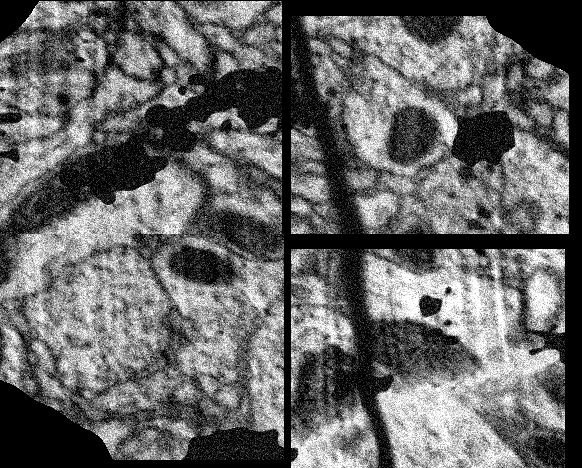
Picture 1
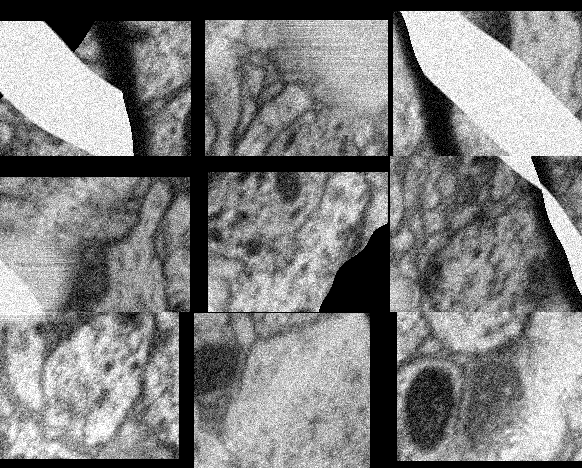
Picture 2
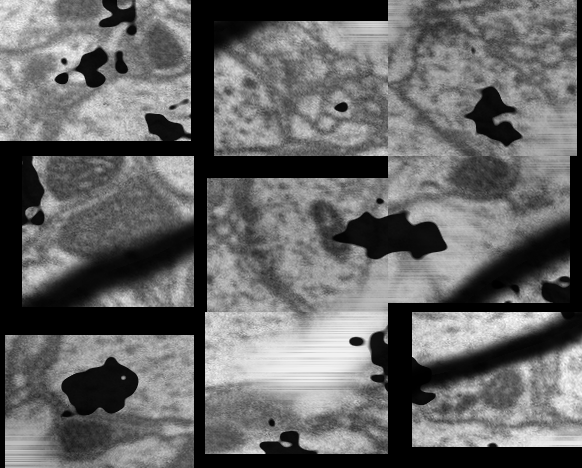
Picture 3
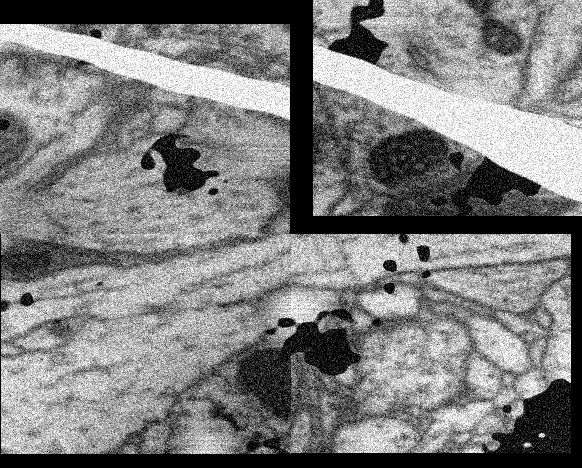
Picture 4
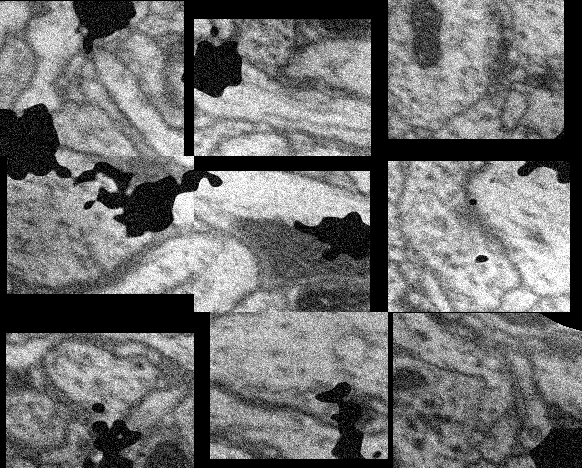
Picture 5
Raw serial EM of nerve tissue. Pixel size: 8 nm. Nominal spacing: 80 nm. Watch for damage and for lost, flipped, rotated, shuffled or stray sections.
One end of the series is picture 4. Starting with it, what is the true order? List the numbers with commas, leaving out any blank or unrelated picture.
4, 5, 3, 2, 1

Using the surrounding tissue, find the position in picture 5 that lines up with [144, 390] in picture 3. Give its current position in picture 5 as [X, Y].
[84, 188]

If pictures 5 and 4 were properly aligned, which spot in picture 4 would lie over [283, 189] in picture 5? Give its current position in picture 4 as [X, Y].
[467, 245]

